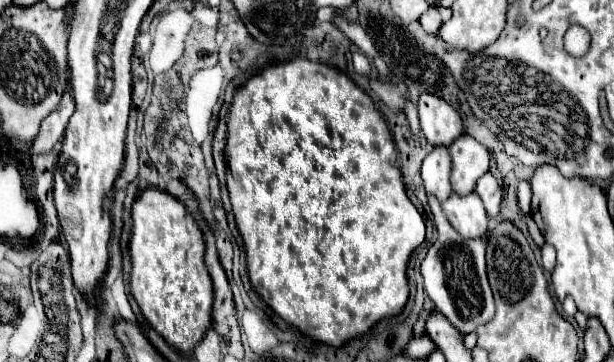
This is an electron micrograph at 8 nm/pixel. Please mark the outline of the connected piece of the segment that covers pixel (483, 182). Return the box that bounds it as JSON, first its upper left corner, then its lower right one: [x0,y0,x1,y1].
[475,172,501,218]

